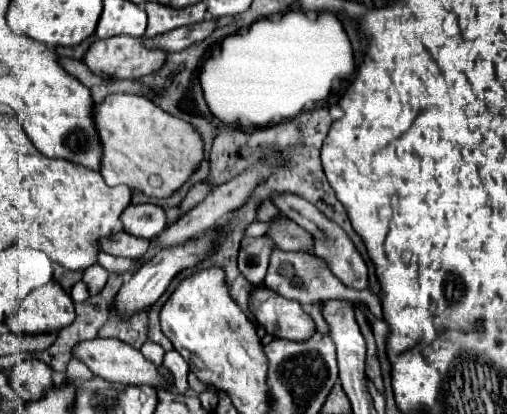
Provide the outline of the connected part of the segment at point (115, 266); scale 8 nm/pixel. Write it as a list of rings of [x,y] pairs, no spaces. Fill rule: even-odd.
[[[101,252],[97,262],[109,270],[109,272],[127,272],[127,270],[133,270],[133,262],[131,260],[125,260],[125,258],[117,258],[117,256],[111,256],[111,254],[105,254]]]

